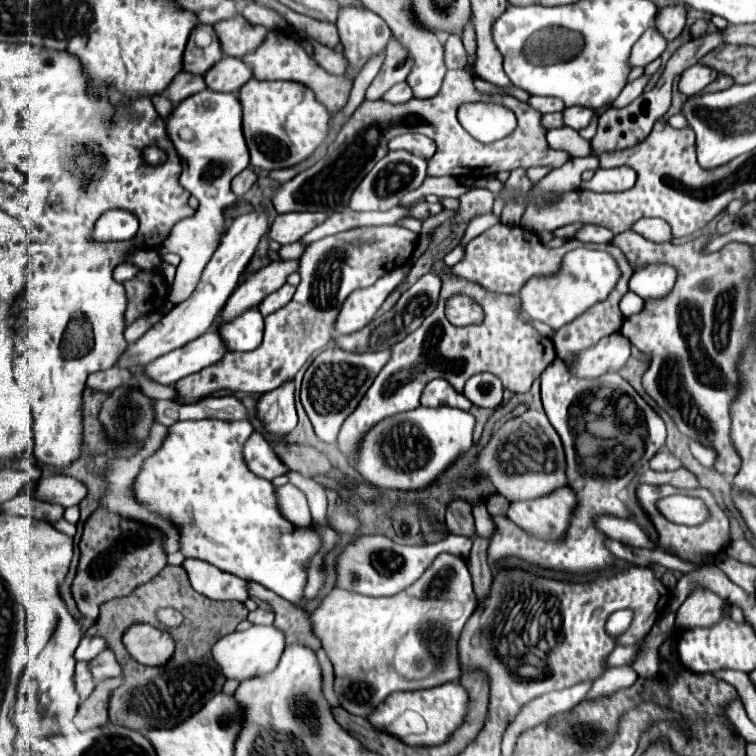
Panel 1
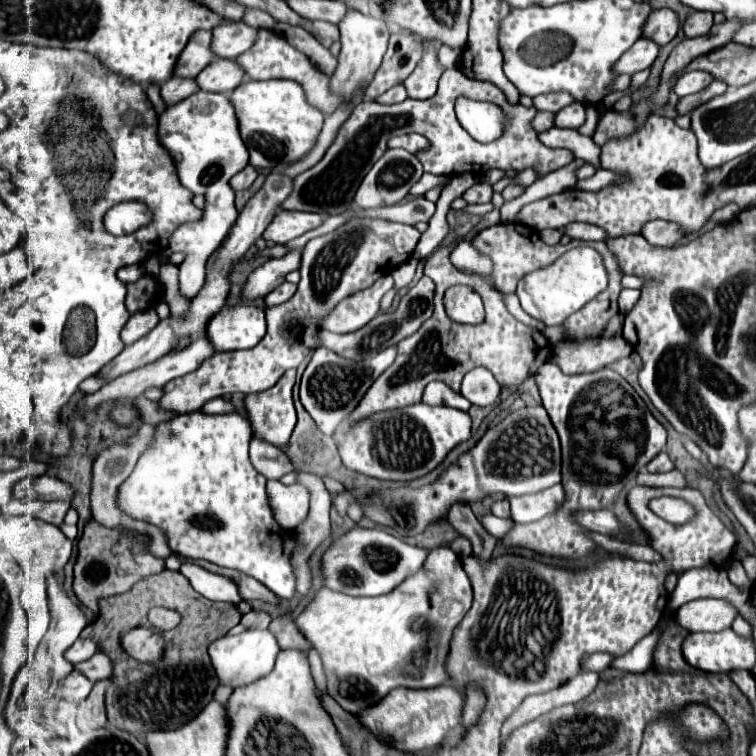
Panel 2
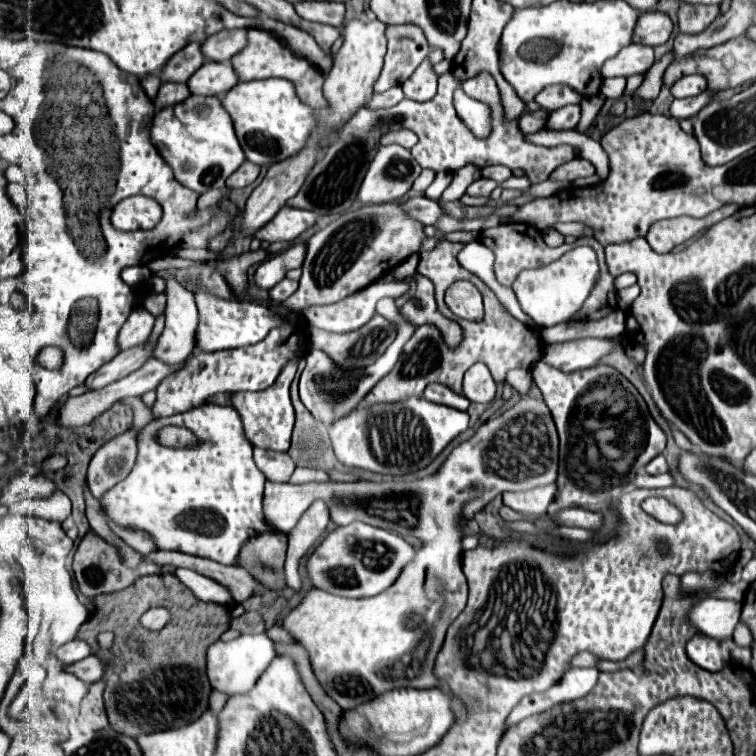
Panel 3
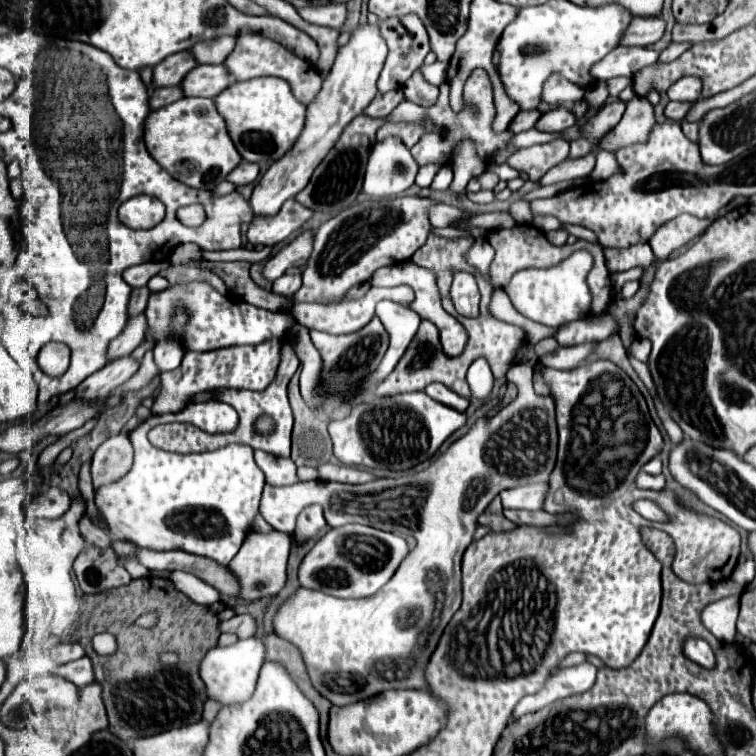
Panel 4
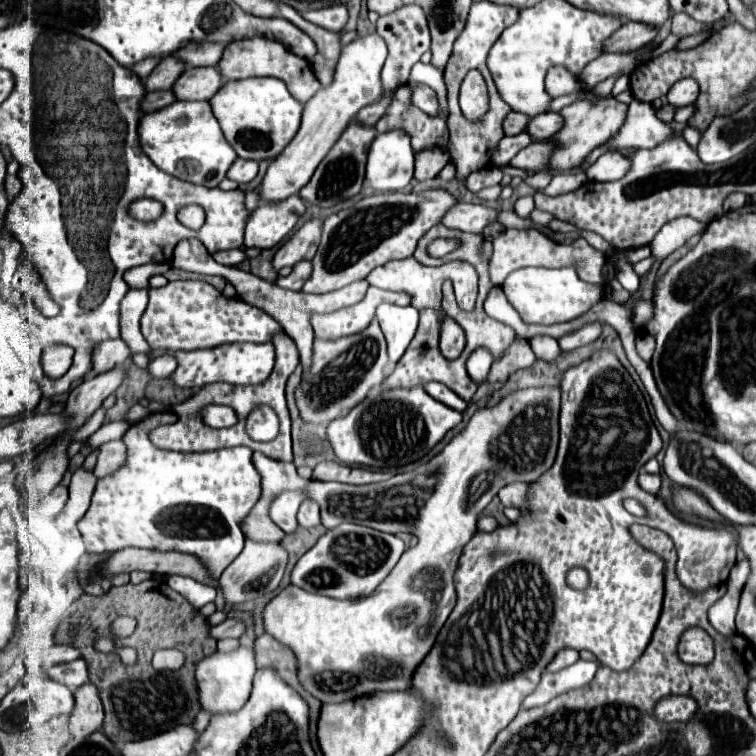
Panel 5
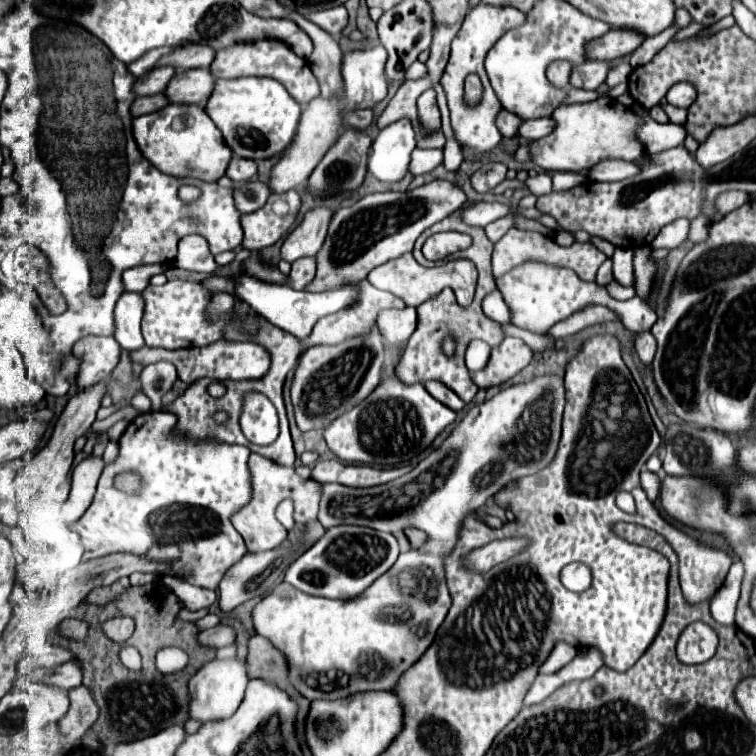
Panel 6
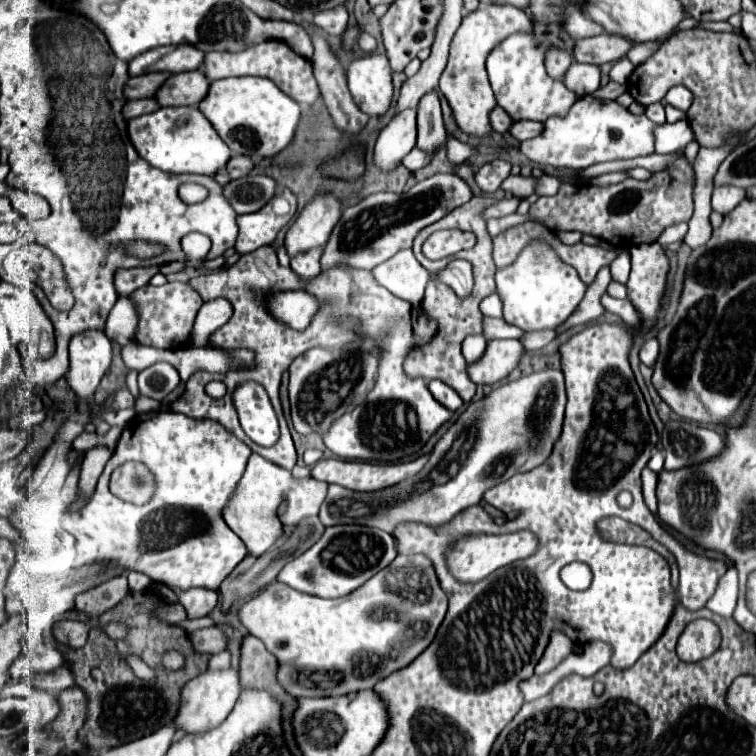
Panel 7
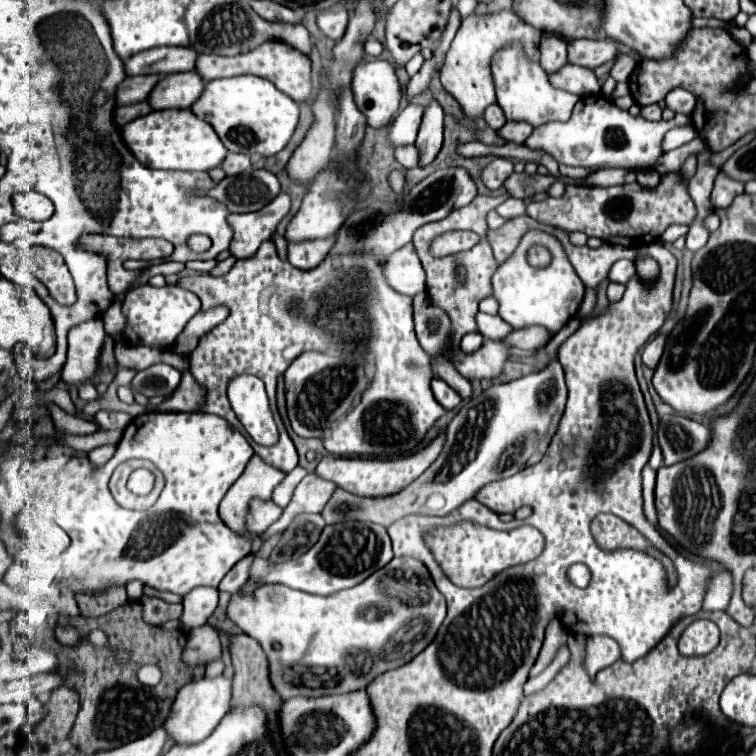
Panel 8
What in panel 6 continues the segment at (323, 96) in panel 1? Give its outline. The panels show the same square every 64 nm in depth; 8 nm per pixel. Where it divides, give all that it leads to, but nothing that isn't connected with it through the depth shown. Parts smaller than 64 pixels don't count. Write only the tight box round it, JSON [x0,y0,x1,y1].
[210,40,320,106]

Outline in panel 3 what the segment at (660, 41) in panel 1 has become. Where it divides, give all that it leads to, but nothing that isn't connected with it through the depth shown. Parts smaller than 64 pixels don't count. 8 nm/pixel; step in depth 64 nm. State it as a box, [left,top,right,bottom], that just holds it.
[602,44,654,78]

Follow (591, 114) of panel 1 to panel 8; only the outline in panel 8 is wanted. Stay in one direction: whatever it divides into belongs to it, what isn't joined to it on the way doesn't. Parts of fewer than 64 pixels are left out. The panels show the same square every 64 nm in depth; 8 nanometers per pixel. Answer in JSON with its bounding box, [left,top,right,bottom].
[498,122,534,144]

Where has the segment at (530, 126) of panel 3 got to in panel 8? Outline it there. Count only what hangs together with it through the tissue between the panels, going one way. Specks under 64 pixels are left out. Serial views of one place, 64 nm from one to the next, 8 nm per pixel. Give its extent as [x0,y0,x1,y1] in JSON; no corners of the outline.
[484,104,508,130]

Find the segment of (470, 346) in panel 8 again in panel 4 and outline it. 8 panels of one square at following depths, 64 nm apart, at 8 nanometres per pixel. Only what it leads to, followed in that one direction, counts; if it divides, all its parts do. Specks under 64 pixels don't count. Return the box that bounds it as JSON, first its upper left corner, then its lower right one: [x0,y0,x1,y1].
[466,360,494,400]

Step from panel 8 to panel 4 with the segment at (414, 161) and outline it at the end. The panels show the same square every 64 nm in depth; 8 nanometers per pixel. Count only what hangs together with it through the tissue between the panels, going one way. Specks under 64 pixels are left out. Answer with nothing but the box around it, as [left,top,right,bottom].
[416,164,440,188]

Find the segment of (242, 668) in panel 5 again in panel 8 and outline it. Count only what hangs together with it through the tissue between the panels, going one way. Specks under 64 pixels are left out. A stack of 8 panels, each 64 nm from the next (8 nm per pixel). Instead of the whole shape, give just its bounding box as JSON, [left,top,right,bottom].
[164,671,232,744]

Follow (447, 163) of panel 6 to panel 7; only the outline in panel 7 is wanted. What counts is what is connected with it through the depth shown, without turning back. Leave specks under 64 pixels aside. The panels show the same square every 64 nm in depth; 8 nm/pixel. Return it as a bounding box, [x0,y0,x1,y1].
[446,134,476,164]

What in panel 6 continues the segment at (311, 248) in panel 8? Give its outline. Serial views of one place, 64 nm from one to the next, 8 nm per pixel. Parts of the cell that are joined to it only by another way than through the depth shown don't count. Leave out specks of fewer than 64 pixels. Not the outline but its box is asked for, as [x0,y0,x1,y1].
[284,258,314,290]

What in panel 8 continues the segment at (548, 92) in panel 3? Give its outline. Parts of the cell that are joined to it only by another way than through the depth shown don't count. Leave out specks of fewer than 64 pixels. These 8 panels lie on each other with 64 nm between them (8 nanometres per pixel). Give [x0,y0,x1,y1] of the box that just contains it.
[540,34,568,74]

